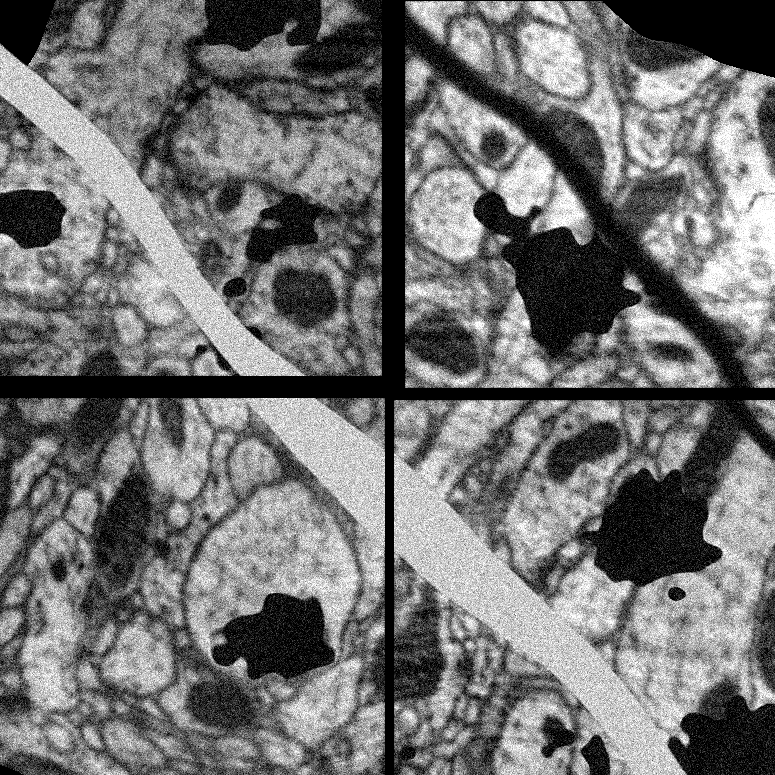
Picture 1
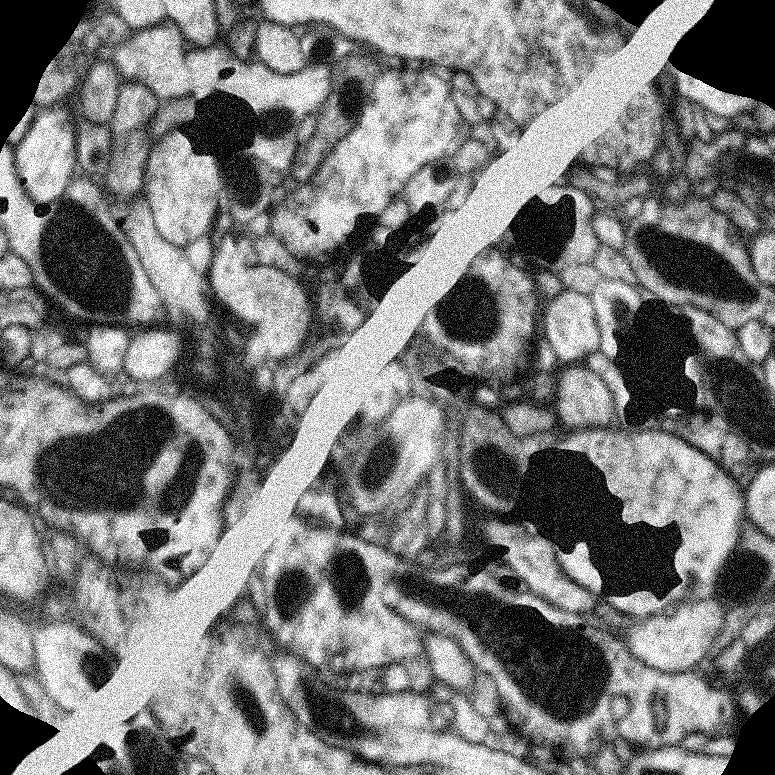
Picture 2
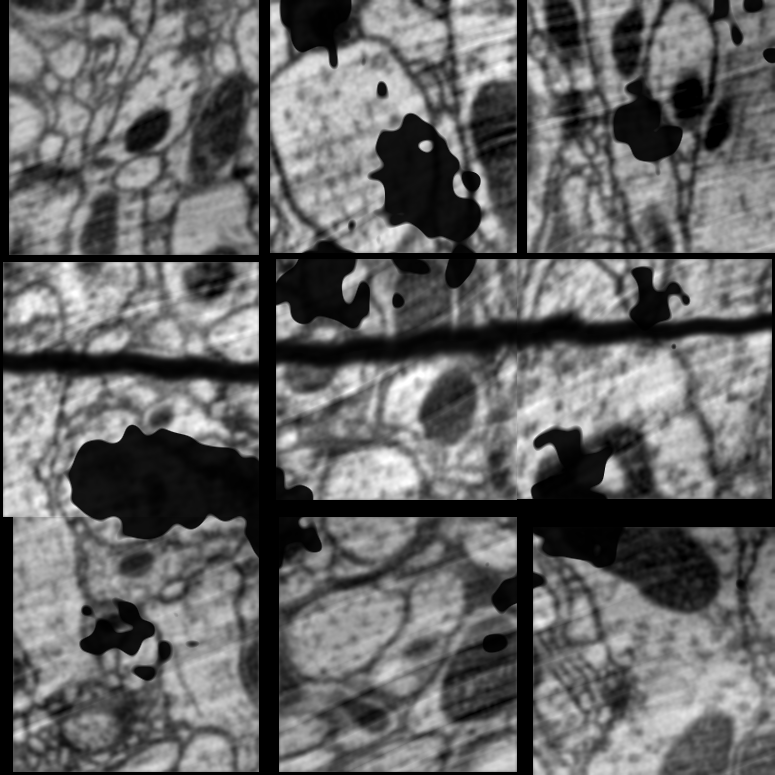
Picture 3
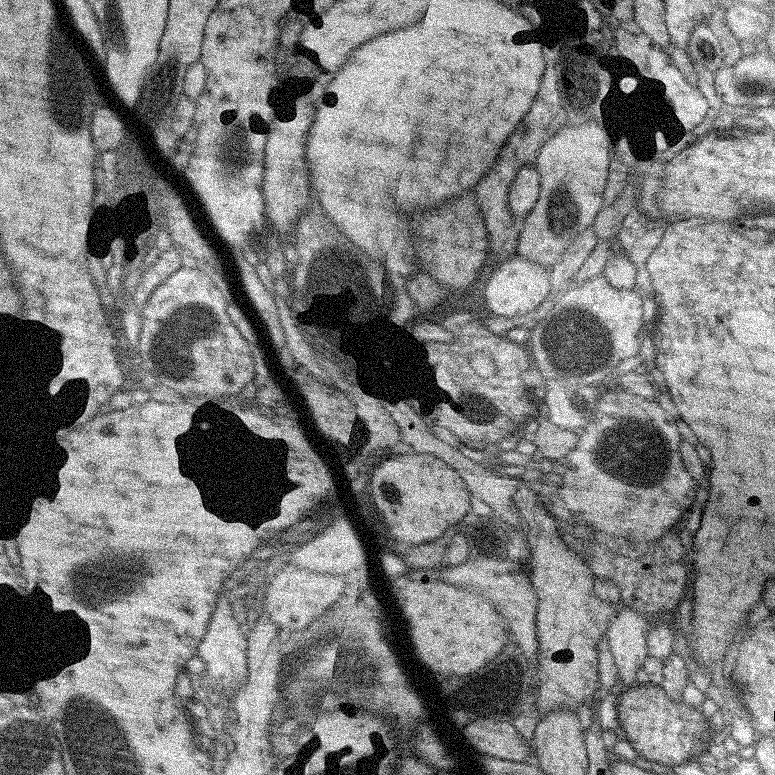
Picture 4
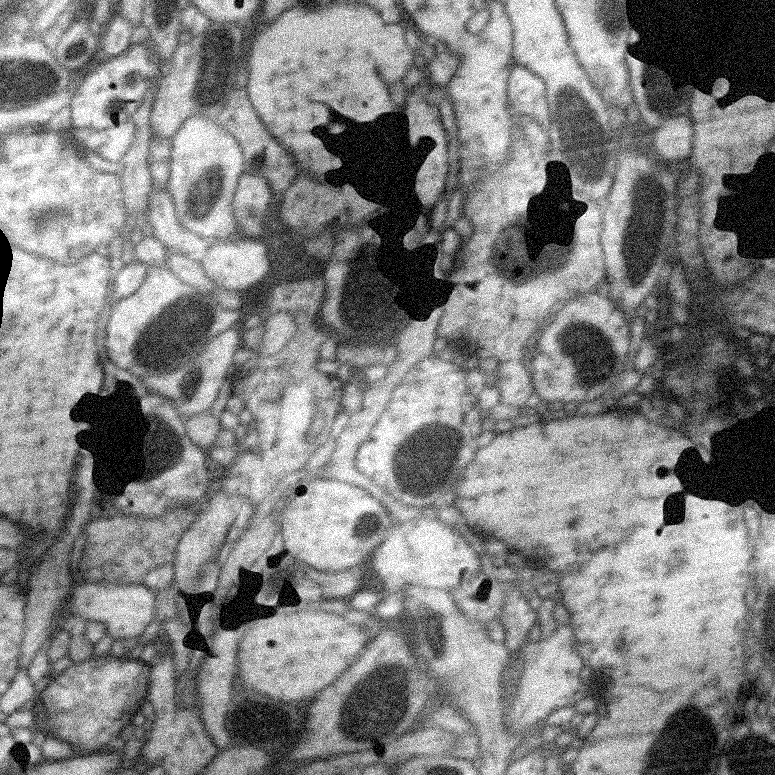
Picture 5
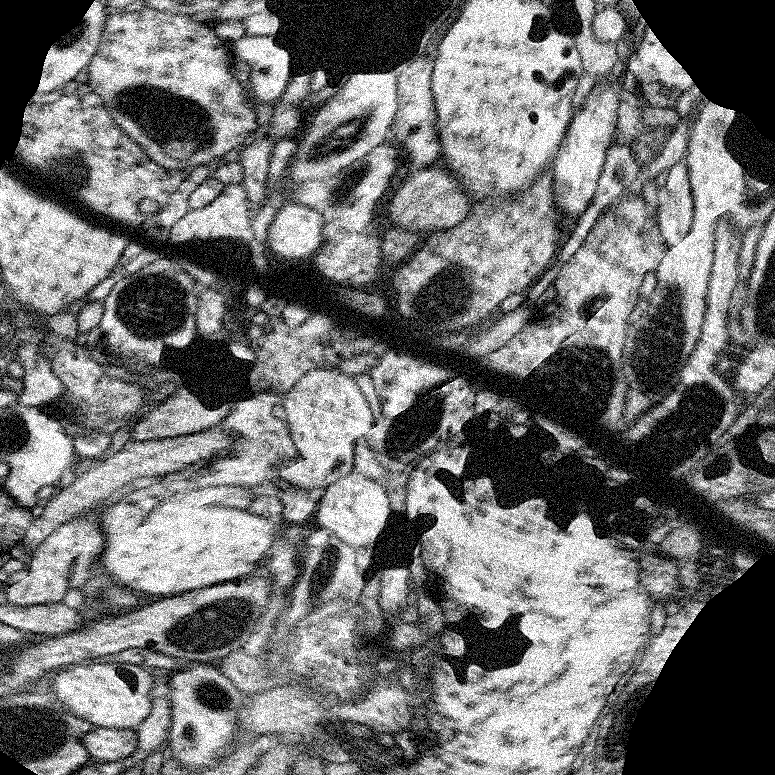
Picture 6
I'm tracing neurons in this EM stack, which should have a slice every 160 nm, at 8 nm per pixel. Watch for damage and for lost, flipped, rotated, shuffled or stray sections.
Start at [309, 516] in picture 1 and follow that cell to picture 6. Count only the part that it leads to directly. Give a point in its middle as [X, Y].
[509, 75]

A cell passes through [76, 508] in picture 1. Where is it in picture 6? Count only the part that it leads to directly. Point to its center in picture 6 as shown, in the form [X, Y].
[272, 62]

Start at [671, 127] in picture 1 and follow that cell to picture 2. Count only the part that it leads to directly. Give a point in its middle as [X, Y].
[11, 273]

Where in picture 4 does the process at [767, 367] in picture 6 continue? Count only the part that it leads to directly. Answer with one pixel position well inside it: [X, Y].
[110, 123]

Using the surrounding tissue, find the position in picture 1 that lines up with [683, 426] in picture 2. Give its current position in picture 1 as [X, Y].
[184, 544]

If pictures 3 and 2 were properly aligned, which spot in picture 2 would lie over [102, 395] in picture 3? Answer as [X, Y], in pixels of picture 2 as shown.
[492, 149]

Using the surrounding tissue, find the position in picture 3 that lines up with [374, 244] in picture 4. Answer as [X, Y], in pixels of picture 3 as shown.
[380, 221]

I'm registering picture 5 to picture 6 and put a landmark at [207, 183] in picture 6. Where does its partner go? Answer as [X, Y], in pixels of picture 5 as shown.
[123, 261]

